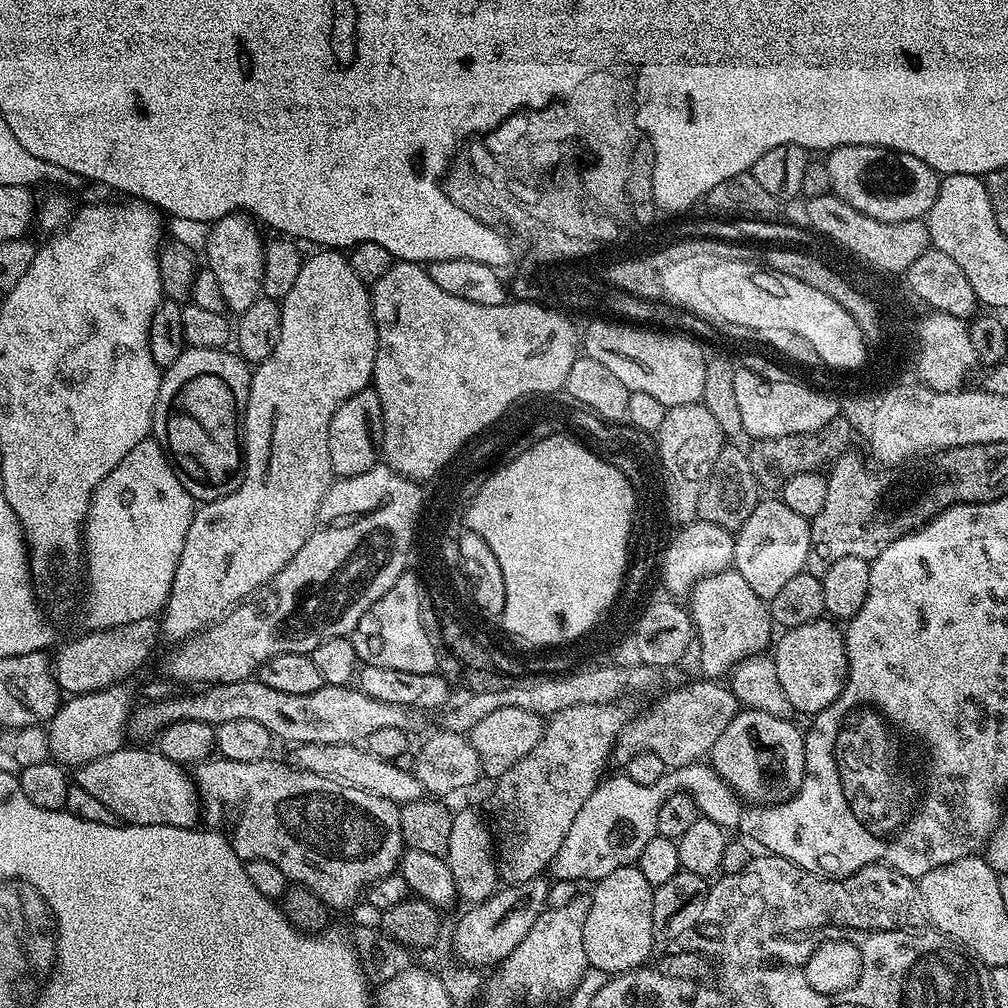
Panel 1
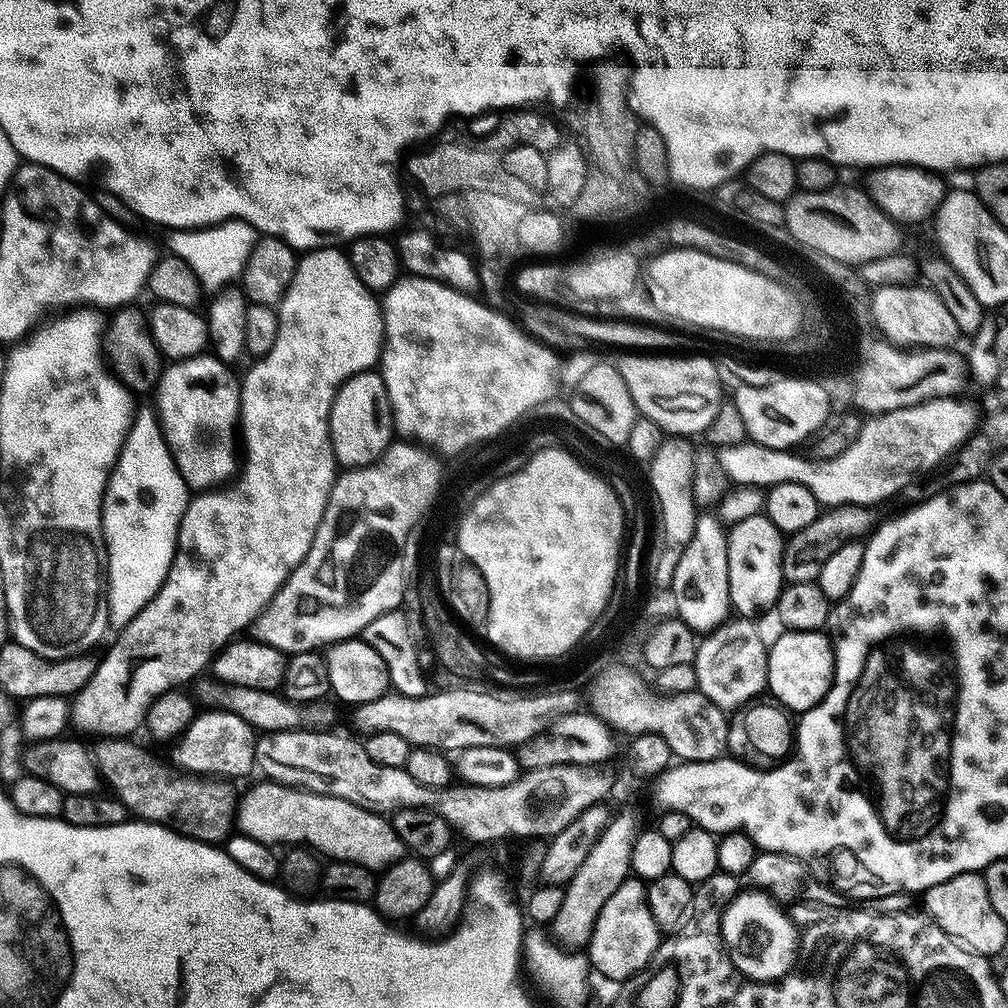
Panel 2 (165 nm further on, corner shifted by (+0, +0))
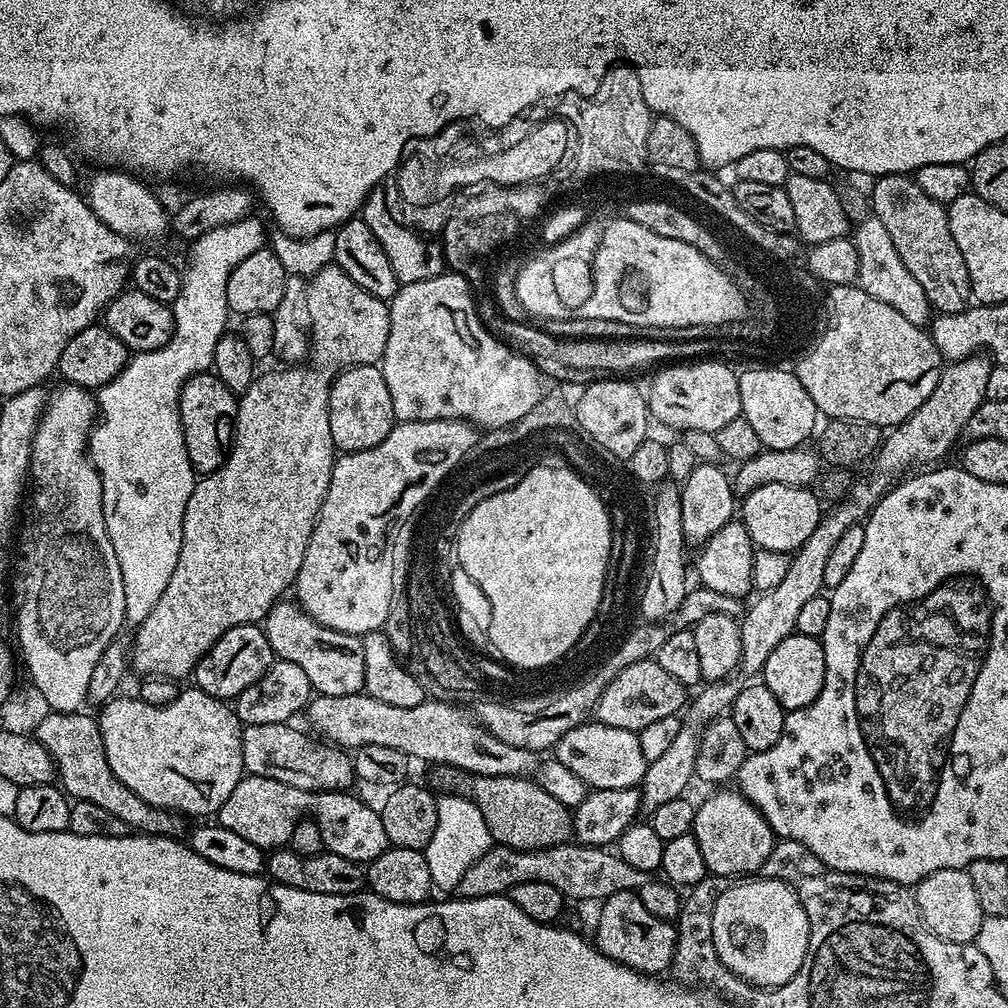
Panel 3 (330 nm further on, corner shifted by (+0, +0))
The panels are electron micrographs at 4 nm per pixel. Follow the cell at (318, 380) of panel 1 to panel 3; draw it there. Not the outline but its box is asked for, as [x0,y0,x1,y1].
[130,262,390,681]

